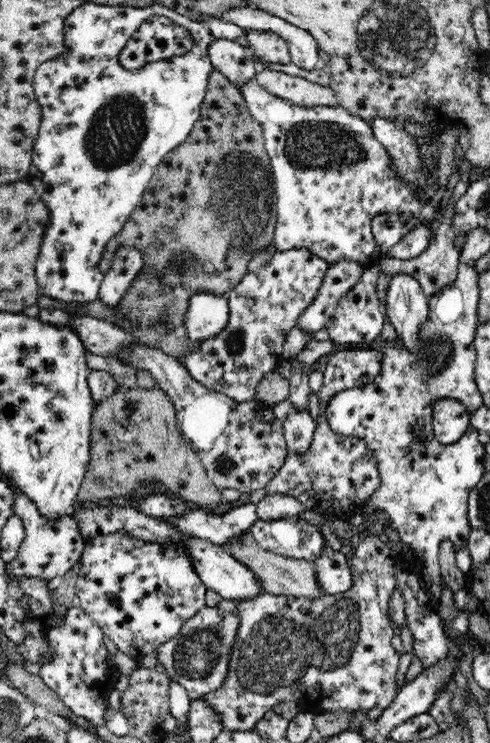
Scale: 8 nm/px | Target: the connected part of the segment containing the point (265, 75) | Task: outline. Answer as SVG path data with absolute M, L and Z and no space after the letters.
M263 69L255 77L270 94L295 105L303 107L339 105L338 97L329 86L319 85L303 77L287 75L284 72L270 69Z

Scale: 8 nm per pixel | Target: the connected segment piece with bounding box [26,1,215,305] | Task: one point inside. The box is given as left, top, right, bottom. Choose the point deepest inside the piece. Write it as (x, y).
(96, 152)

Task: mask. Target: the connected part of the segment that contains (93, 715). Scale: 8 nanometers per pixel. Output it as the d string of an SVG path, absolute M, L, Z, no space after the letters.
M76 605L67 610L65 624L50 629L46 637L48 647L52 649L52 658L40 667L39 674L43 681L74 714L96 726L104 725L105 710L110 707L108 696L121 674L114 664L114 654L119 648Z

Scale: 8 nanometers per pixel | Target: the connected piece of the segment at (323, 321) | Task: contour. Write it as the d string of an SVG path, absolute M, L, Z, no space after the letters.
M340 260L328 264L324 282L312 300L312 304L298 316L296 326L313 334L327 328L339 300L358 282L362 269L358 262Z

